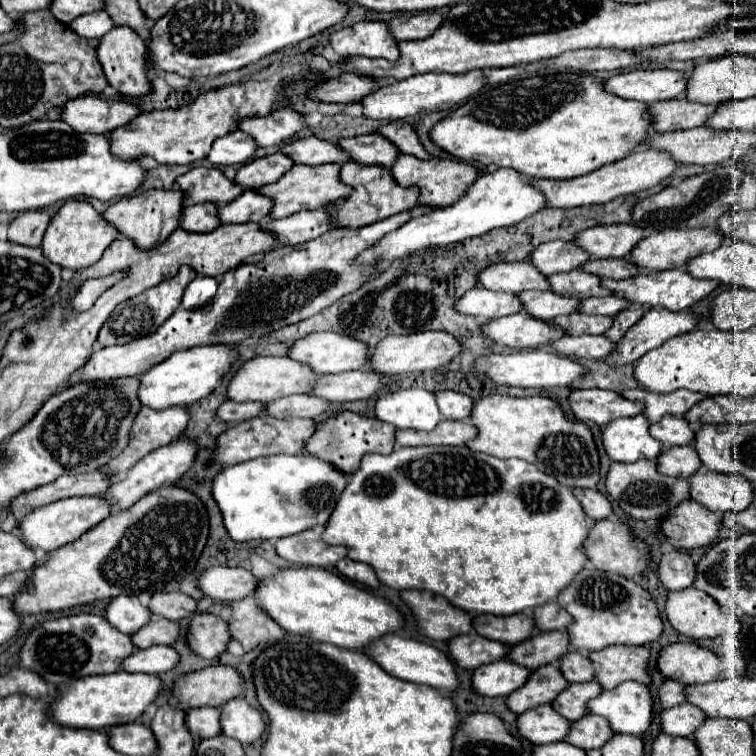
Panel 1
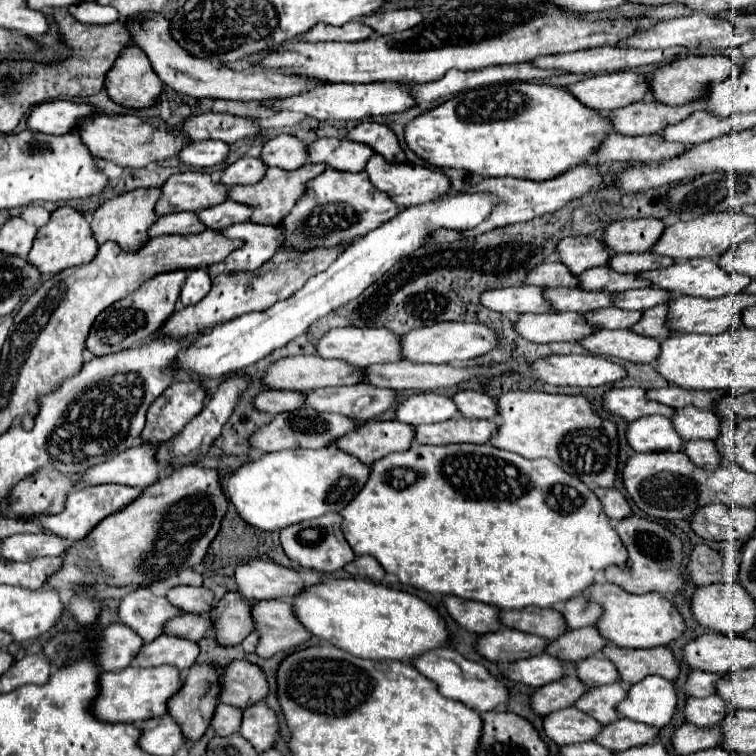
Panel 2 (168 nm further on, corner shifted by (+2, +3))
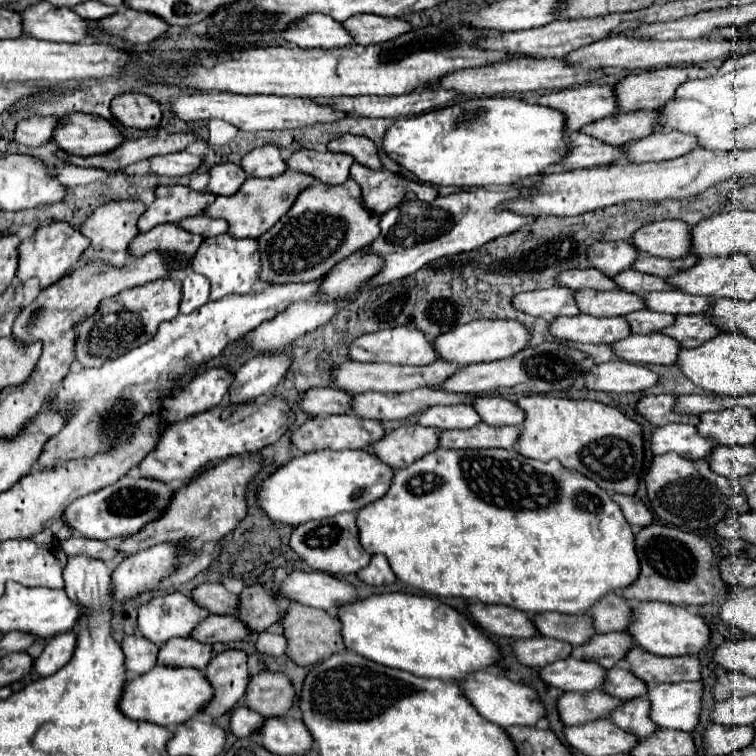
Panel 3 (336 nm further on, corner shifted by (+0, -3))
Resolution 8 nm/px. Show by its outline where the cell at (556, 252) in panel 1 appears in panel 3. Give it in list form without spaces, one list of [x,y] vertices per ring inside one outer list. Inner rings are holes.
[[[596,242],[588,248],[590,266],[606,276],[616,276],[616,272],[628,270],[636,256],[638,250],[630,242]]]

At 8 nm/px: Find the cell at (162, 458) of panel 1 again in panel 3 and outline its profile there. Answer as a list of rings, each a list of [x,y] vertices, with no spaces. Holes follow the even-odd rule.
[[[272,354],[272,356],[254,356],[244,366],[234,372],[234,382],[228,390],[232,404],[222,406],[222,420],[230,416],[238,406],[254,402],[266,394],[272,394],[278,382],[284,378],[288,370],[288,356],[286,354]]]

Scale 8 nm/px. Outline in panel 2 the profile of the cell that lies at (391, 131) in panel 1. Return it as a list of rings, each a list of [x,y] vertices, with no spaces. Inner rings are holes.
[[[360,122],[356,128],[348,132],[350,140],[362,142],[370,146],[376,154],[384,156],[386,162],[406,162],[406,156],[402,148],[398,146],[398,140],[390,128],[376,122]]]

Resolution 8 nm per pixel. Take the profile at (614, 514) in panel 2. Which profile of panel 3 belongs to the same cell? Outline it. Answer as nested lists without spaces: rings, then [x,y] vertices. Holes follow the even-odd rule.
[[[614,494],[612,498],[616,498],[616,504],[620,506],[620,510],[624,512],[624,518],[628,520],[628,524],[632,528],[642,528],[652,524],[652,514],[646,508],[646,504],[642,500],[638,500],[636,496],[626,496],[626,494]]]

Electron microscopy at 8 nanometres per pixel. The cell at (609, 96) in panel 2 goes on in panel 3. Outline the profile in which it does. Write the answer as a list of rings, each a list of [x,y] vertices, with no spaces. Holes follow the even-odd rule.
[[[586,84],[544,94],[538,104],[556,108],[566,116],[566,132],[578,132],[582,126],[618,114],[618,100],[612,86]]]

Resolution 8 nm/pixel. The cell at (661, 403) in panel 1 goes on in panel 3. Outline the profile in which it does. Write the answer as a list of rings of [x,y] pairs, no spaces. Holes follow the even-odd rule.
[[[688,394],[676,396],[674,410],[680,414],[702,414],[702,412],[718,412],[740,404],[738,398],[728,396],[706,396],[706,394]]]

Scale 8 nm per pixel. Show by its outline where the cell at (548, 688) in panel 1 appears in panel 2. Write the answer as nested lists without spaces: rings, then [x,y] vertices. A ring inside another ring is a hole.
[[[568,669],[562,680],[534,690],[532,708],[536,714],[548,716],[556,710],[574,706],[574,702],[582,698],[586,692],[588,692],[588,686],[584,686],[578,680],[574,669]]]

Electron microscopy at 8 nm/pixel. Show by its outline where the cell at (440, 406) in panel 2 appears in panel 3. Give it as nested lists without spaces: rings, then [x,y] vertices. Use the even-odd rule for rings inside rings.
[[[450,404],[450,406],[432,406],[418,416],[420,426],[432,426],[438,430],[448,428],[472,428],[480,422],[476,410],[470,404]]]

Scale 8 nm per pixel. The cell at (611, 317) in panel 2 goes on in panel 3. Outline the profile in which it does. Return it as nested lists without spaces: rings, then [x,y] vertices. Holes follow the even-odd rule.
[[[640,310],[640,312],[632,312],[624,316],[624,320],[628,322],[632,334],[652,334],[652,332],[660,332],[662,328],[670,326],[674,322],[674,316],[658,314],[652,310]]]

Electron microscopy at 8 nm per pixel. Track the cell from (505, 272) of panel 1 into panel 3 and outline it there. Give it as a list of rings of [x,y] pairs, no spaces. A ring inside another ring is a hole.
[[[594,268],[588,270],[568,270],[568,272],[560,272],[560,276],[556,276],[556,282],[560,286],[572,288],[572,290],[612,290],[616,288],[616,284],[612,278],[600,274]]]

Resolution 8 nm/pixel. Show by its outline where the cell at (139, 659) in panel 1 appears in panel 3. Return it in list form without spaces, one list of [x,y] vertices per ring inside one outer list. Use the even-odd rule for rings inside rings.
[[[172,638],[158,652],[158,666],[186,666],[200,672],[206,670],[212,658],[212,646],[192,638]]]

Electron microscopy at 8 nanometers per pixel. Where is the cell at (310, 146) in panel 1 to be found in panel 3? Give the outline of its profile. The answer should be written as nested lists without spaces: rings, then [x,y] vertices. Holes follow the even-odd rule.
[[[274,144],[254,148],[248,156],[242,158],[240,166],[248,176],[258,176],[258,178],[280,176],[288,170],[288,164],[282,156],[282,148],[276,148]]]

